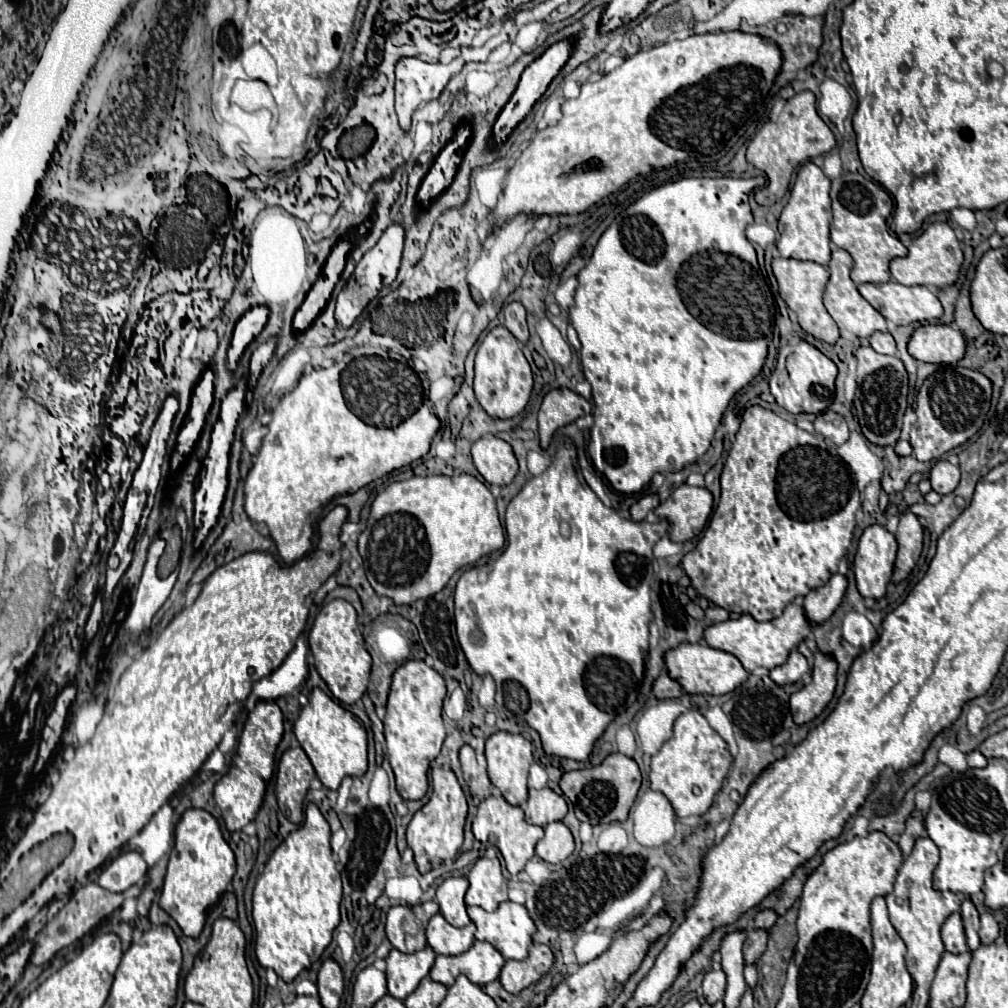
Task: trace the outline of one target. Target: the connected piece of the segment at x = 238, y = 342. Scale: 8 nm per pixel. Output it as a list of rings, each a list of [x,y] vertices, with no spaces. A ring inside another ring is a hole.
[[[252,307],[250,311],[246,311],[238,319],[238,323],[234,327],[234,333],[232,333],[232,341],[230,341],[228,353],[226,353],[226,367],[230,371],[236,369],[240,355],[250,345],[250,341],[254,341],[256,335],[264,329],[266,321],[268,321],[268,309],[266,307]]]

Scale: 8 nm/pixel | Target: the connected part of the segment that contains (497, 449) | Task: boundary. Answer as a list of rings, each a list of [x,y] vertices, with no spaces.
[[[494,435],[480,437],[472,445],[474,465],[490,485],[508,485],[518,473],[518,461],[512,447]]]

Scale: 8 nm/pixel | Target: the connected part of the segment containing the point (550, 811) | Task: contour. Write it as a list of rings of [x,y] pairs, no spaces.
[[[530,789],[530,797],[524,805],[526,821],[532,825],[548,825],[552,821],[562,821],[564,815],[568,813],[568,805],[562,795],[554,793],[552,789]]]

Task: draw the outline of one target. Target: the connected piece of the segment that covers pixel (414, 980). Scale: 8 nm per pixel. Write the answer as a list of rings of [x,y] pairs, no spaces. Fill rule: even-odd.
[[[430,945],[412,955],[392,949],[386,959],[386,977],[390,995],[404,1001],[418,987],[418,983],[430,973],[434,959],[436,953]]]

